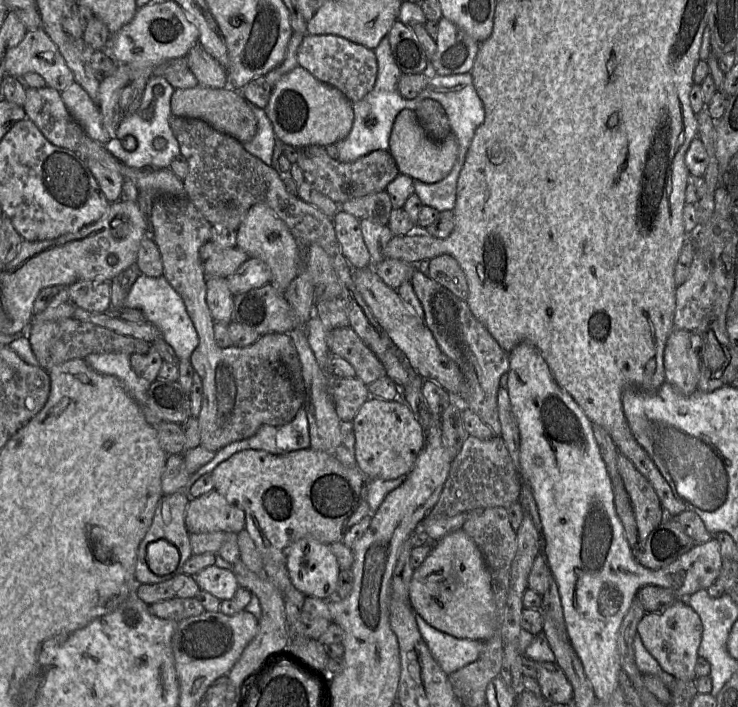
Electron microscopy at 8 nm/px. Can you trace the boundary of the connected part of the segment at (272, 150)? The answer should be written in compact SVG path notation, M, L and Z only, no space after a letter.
M250 105L257 118L257 133L254 138L244 144L245 149L267 165L276 164L282 154L277 149L276 137L272 124L264 109Z

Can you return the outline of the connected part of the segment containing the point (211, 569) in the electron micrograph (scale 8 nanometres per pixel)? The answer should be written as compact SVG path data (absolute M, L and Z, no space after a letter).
M215 564L199 571L194 578L202 591L212 594L221 601L232 598L239 588L233 570L217 567Z

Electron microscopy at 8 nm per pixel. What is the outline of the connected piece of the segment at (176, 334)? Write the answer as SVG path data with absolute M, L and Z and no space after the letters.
M140 274L133 283L124 306L140 310L148 322L154 324L170 344L178 359L189 359L199 343L194 324L181 296L163 276L153 278Z

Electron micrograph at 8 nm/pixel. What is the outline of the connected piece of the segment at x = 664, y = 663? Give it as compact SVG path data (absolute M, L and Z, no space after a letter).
M679 599L661 610L647 612L638 623L637 632L644 647L663 671L673 675L676 679L694 681L703 625L697 612L686 603L686 600Z

